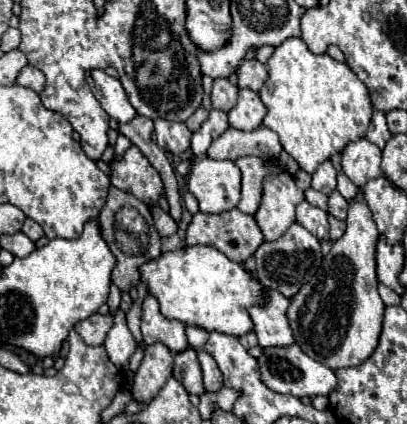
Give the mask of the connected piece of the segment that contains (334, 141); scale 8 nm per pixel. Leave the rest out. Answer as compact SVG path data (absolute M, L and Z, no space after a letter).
M298 37L286 39L274 49L268 59L268 79L258 95L268 109L264 125L278 133L284 151L306 173L314 173L320 163L340 153L346 143L358 141L372 117L368 89L352 69L330 55L310 53Z

